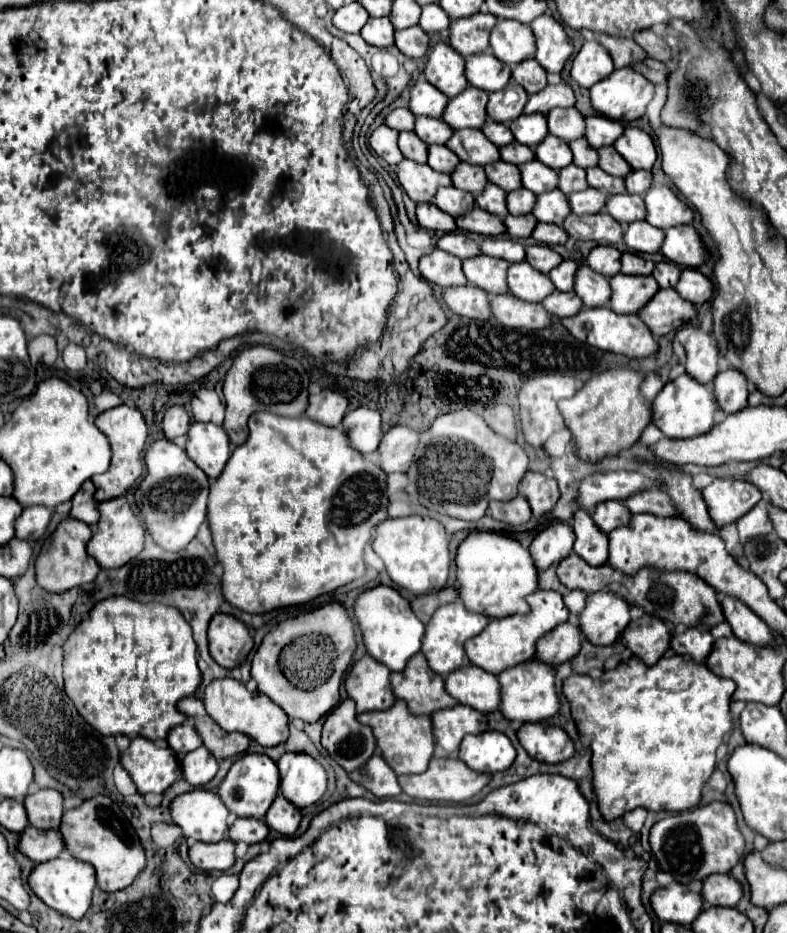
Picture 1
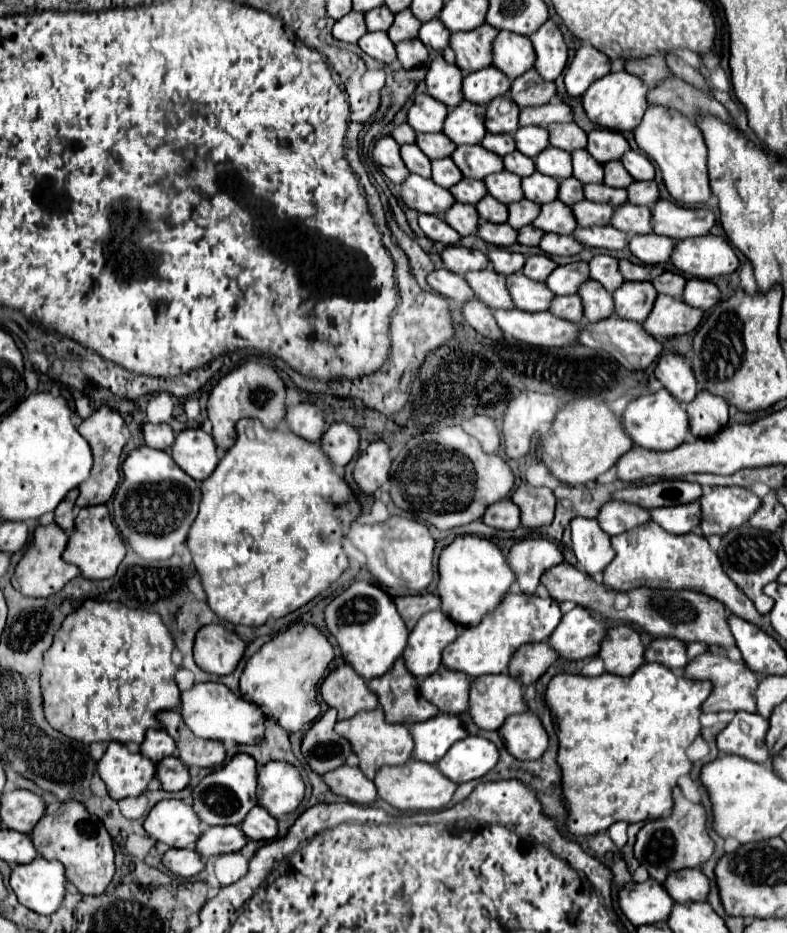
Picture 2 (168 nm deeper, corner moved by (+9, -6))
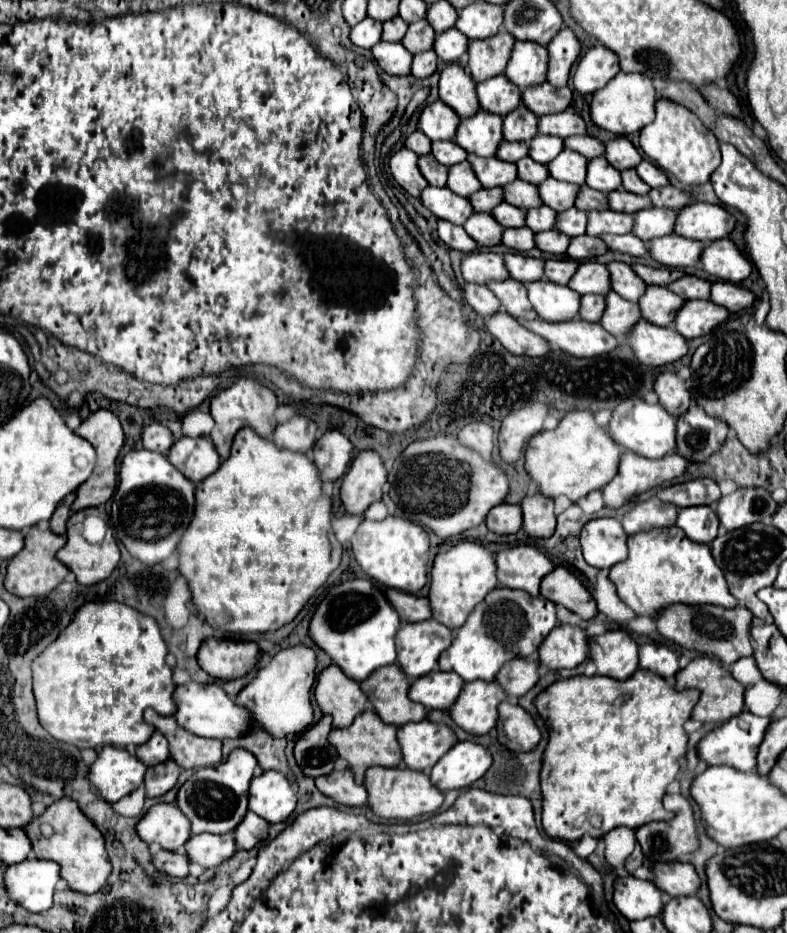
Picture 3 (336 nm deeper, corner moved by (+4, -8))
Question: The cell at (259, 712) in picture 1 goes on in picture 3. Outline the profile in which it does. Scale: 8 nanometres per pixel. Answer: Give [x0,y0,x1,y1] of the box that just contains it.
[174,682,250,740]

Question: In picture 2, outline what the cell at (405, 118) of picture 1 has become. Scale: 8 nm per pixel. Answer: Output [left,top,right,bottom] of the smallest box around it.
[391,122,415,144]

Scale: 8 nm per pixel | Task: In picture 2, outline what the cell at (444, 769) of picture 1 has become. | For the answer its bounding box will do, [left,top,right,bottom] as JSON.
[375,760,457,810]

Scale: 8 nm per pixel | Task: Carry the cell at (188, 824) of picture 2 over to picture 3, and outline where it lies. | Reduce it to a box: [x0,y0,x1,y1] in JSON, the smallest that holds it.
[136,804,190,850]

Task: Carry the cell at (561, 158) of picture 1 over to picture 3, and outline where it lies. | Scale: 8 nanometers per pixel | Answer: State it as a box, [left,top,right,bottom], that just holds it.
[548,148,588,186]

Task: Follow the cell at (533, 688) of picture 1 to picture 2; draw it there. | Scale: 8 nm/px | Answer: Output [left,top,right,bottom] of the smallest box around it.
[471,674,527,730]

